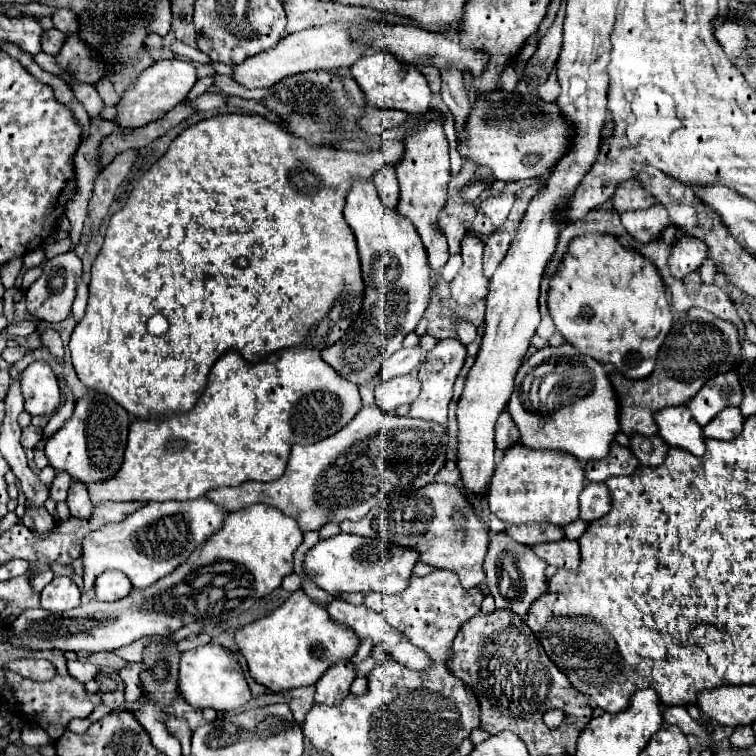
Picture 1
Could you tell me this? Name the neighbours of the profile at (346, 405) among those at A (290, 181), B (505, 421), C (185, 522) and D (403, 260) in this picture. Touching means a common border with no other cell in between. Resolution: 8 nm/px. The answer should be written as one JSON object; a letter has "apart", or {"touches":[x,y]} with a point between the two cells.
{"A":{"touches":[215,363]},"B":"apart","C":{"touches":[174,500]},"D":{"touches":[336,370]}}

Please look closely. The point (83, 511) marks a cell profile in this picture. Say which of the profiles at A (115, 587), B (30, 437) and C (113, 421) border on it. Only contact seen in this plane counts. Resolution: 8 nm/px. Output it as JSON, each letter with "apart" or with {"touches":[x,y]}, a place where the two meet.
{"A":"apart","B":"apart","C":{"touches":[80,482]}}

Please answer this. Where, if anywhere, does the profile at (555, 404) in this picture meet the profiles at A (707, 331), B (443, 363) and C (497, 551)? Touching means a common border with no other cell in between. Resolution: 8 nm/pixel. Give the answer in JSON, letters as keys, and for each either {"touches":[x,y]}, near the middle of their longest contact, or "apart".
{"A":{"touches":[618,405]},"B":"apart","C":"apart"}

